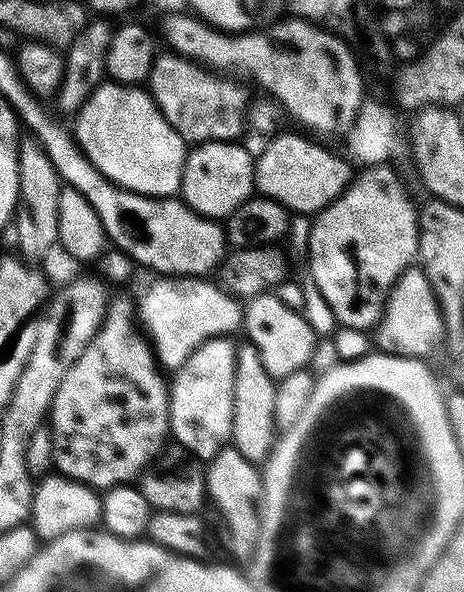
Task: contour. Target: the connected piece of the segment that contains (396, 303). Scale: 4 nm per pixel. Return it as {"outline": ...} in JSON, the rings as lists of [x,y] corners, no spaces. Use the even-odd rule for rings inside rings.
{"outline":[[[420,267],[404,270],[398,282],[390,289],[386,297],[386,311],[381,321],[374,326],[372,336],[383,354],[392,356],[430,359],[437,349],[444,345],[446,332],[444,319],[436,295],[432,291],[432,282]]]}

